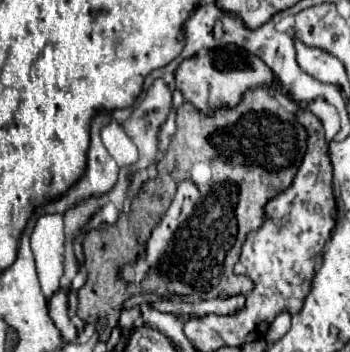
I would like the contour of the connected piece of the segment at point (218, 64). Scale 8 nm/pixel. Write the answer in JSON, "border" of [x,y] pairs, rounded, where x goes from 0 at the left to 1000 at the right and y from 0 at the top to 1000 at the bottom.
{"border":[[[680,131],[571,142],[566,159],[531,165],[503,199],[503,250],[526,267],[526,284],[549,290],[571,318],[606,318],[623,301],[674,301],[703,256],[754,239],[783,239],[771,193],[737,159]]]}

